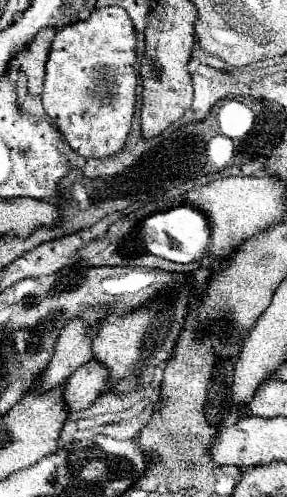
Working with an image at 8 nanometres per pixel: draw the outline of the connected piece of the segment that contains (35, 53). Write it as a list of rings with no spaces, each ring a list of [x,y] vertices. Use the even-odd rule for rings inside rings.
[[[42,30],[42,34],[38,34],[38,38],[34,38],[34,46],[30,46],[30,50],[26,50],[26,54],[18,54],[20,72],[24,72],[24,76],[26,76],[26,90],[30,96],[42,94],[44,70],[46,70],[46,60],[48,60],[48,52],[50,52],[54,34],[56,34],[56,30]]]

